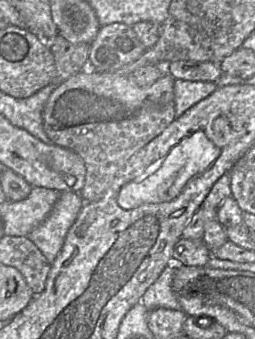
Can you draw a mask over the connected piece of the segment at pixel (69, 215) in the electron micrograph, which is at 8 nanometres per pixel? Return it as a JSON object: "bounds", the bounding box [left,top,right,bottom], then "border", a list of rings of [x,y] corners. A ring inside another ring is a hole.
{"bounds":[27,192,83,265],"border":[[[79,192],[60,193],[46,219],[27,235],[50,265],[61,251],[67,232],[83,205]]]}

